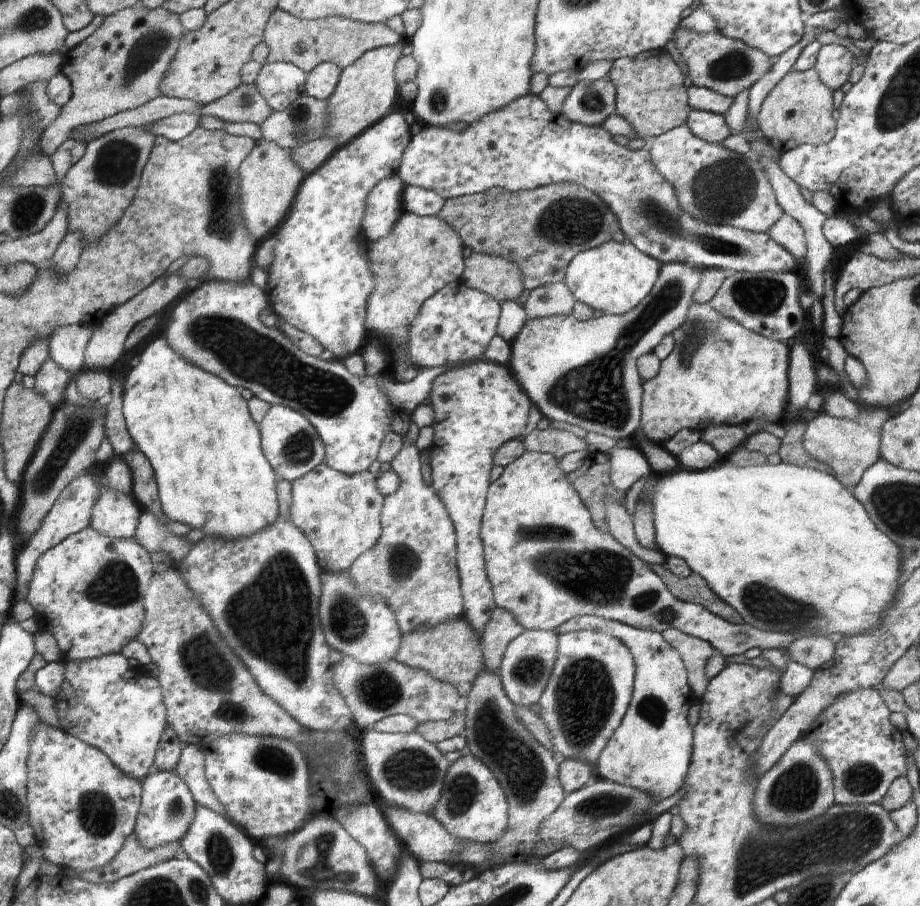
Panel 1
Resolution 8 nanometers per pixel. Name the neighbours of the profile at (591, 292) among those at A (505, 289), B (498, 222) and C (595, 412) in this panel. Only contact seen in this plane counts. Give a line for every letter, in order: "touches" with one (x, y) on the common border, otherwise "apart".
A: apart
B: touches (590, 248)
C: touches (637, 303)

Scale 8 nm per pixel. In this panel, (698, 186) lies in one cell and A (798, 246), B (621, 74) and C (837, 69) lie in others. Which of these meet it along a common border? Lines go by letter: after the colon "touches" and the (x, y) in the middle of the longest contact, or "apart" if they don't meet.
A: touches (775, 223)
B: touches (667, 131)
C: apart

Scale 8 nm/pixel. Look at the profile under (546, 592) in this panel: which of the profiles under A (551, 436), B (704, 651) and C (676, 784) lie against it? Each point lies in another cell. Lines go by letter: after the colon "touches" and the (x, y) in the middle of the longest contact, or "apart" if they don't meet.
A: touches (543, 452)
B: touches (690, 635)
C: touches (610, 620)

